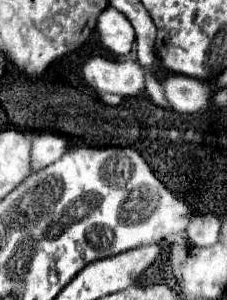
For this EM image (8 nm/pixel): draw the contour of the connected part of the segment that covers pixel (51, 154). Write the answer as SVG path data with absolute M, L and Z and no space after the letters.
M38 133L32 141L32 171L40 171L58 161L68 151L68 141L58 133Z

